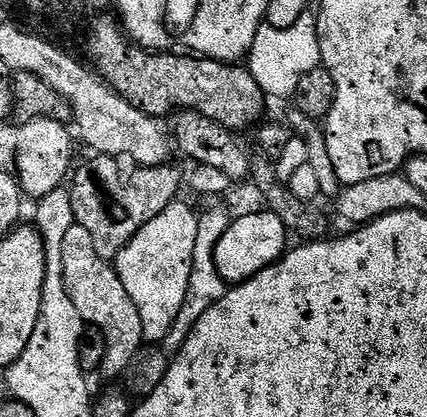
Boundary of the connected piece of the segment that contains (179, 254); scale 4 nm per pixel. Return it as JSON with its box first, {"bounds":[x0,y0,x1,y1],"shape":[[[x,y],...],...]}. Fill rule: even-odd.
{"bounds":[113,202,199,345],"shape":[[[176,202],[165,206],[153,222],[145,222],[141,230],[119,251],[113,263],[115,273],[121,278],[121,286],[125,286],[129,298],[133,298],[133,306],[137,306],[137,314],[141,314],[141,330],[143,339],[148,345],[162,345],[169,334],[173,322],[177,322],[177,314],[181,314],[181,306],[185,302],[185,294],[189,290],[189,274],[193,270],[193,246],[197,246],[197,226],[199,216],[187,204]]]}

